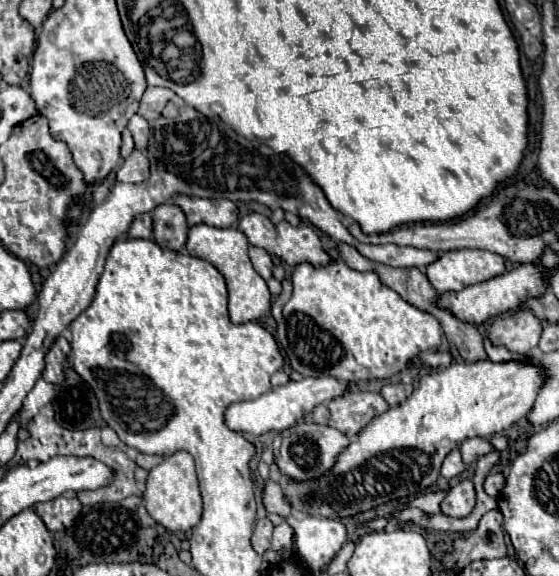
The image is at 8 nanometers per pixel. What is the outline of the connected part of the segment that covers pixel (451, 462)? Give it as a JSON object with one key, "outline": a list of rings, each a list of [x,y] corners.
{"outline":[[[453,449],[453,451],[445,457],[445,461],[443,461],[443,465],[441,465],[441,475],[447,477],[447,479],[451,479],[451,477],[459,475],[463,469],[465,469],[465,463],[463,463],[463,459],[461,459],[461,451],[459,451],[459,449]]]}

